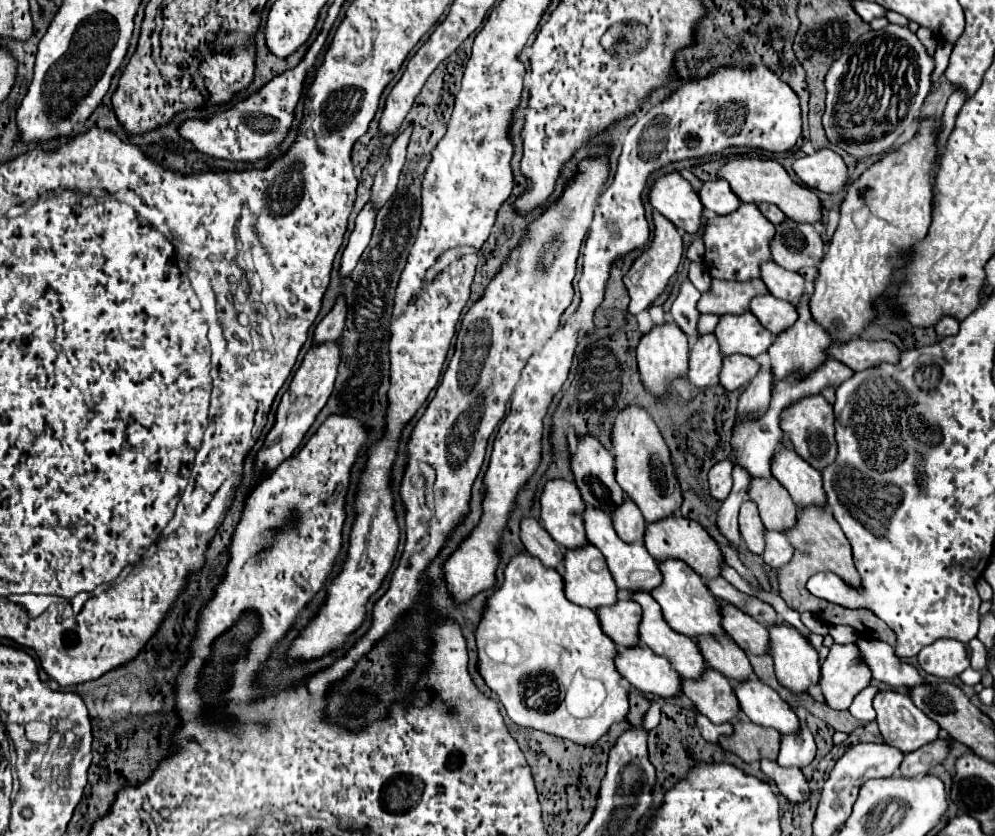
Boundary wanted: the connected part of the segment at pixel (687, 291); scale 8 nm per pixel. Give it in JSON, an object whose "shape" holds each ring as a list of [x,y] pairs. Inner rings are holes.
{"shape":[[[683,281],[681,285],[681,291],[671,307],[671,315],[673,315],[673,321],[681,327],[683,333],[687,333],[687,337],[691,339],[691,343],[699,337],[699,331],[697,331],[697,321],[699,321],[699,311],[697,311],[697,301],[699,301],[701,293],[691,285],[691,281]]]}

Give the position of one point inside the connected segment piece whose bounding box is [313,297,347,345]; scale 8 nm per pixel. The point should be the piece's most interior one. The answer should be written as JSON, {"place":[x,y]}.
{"place":[329,329]}

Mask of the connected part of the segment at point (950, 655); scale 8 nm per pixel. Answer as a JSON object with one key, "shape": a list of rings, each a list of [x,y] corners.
{"shape":[[[939,639],[923,647],[917,659],[919,659],[919,667],[925,673],[941,679],[953,679],[969,667],[971,655],[965,643],[955,639]]]}

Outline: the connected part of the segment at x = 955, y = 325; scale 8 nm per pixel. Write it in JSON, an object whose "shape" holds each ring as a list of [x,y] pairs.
{"shape":[[[943,317],[937,325],[935,325],[935,331],[939,337],[947,337],[947,335],[955,335],[959,333],[960,323],[953,317]]]}

